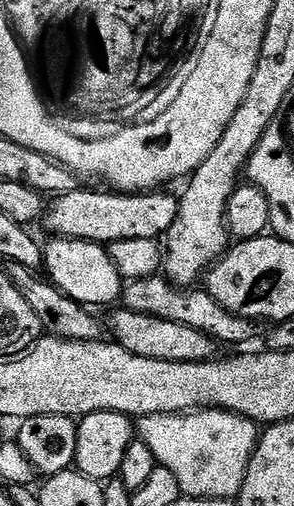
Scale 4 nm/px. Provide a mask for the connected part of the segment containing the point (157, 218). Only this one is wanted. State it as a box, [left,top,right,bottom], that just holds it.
[44,188,178,244]

